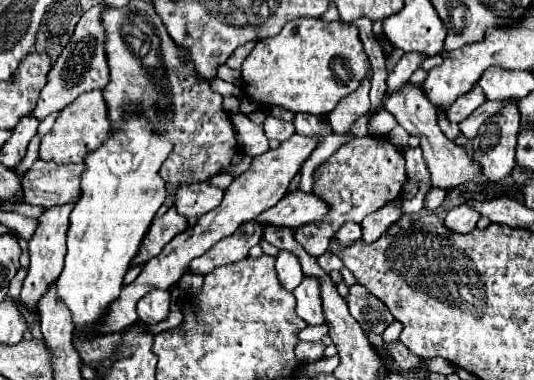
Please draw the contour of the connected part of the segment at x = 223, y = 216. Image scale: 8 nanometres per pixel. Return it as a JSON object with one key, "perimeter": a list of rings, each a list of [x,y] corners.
{"perimeter":[[[293,135],[283,141],[277,149],[269,149],[267,153],[263,155],[257,155],[253,157],[251,161],[251,167],[233,179],[233,183],[225,189],[225,197],[221,201],[221,205],[209,213],[205,213],[195,227],[189,227],[187,231],[179,233],[171,243],[165,245],[165,249],[153,257],[151,261],[147,261],[143,265],[143,271],[141,275],[131,283],[131,285],[125,285],[121,295],[117,297],[117,301],[113,301],[103,325],[101,325],[101,331],[103,333],[111,333],[111,331],[119,331],[127,325],[133,325],[137,321],[137,313],[135,313],[135,303],[153,287],[159,287],[159,289],[169,289],[171,285],[175,285],[179,281],[179,277],[189,269],[189,263],[199,257],[201,253],[205,253],[209,247],[213,247],[217,241],[221,241],[223,237],[231,235],[237,231],[237,227],[245,221],[253,221],[257,215],[261,215],[263,211],[271,209],[285,193],[287,193],[287,187],[289,187],[289,181],[295,177],[295,173],[299,171],[301,163],[309,157],[309,153],[317,147],[317,141],[309,139],[309,137],[303,137],[303,135]]]}

